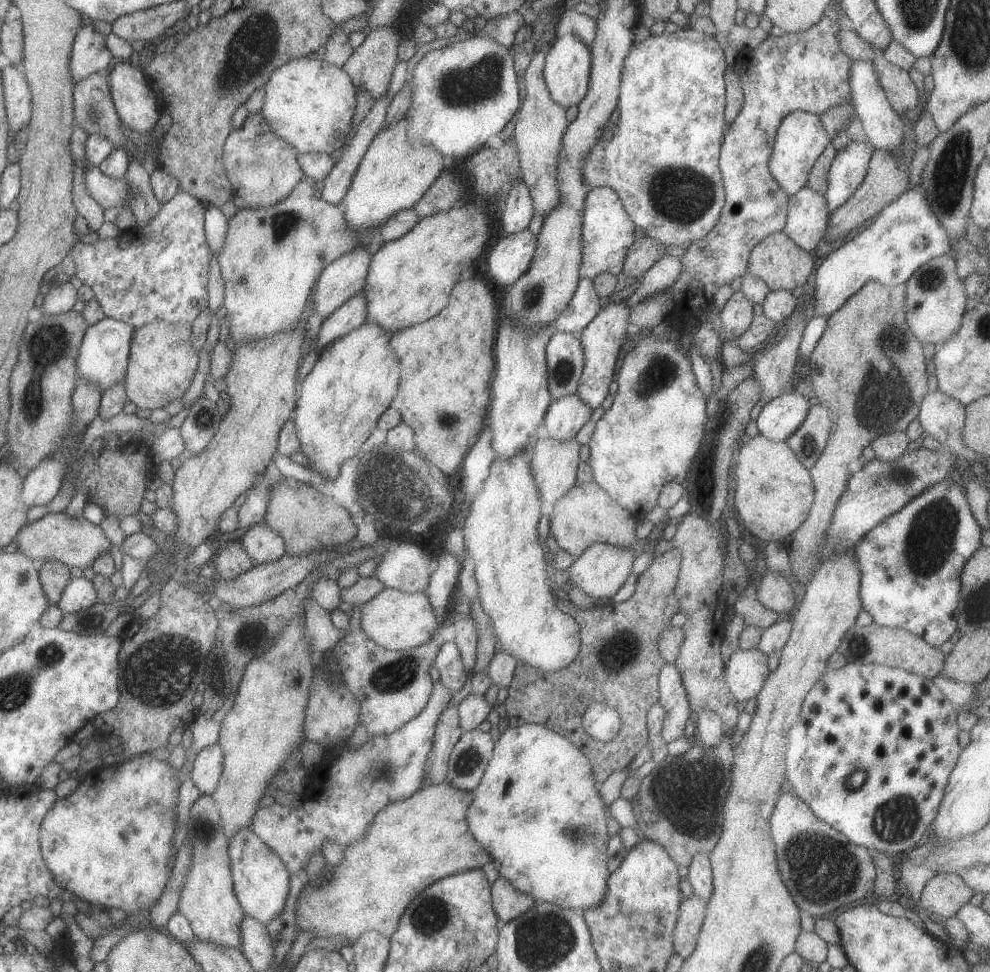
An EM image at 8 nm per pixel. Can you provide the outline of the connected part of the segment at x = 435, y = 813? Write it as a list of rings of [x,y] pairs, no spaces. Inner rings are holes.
[[[446,781],[442,784],[425,786],[411,794],[410,798],[382,808],[372,820],[370,830],[364,834],[364,838],[343,849],[344,860],[340,862],[340,866],[332,868],[317,884],[306,884],[296,904],[297,931],[311,932],[313,938],[342,937],[352,947],[368,930],[380,932],[382,936],[391,938],[400,924],[406,906],[422,890],[452,874],[476,868],[490,868],[492,861],[490,854],[474,840],[474,836],[468,830],[466,812],[472,798],[474,798],[472,792],[464,792]]]

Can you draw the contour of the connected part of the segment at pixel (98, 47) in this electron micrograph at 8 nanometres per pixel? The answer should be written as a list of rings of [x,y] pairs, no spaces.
[[[92,24],[84,25],[78,29],[72,45],[70,76],[76,83],[78,80],[88,78],[90,74],[104,73],[113,57],[106,46],[105,36]]]

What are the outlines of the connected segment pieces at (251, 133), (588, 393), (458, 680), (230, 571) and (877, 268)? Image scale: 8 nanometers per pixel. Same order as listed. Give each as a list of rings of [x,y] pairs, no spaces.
[[[262,112],[249,114],[244,124],[239,128],[233,128],[225,140],[223,162],[226,168],[228,180],[231,182],[234,196],[244,199],[246,208],[264,208],[272,206],[276,202],[282,202],[300,180],[305,177],[302,166],[297,159],[297,150],[290,146],[286,140],[282,140],[278,134],[274,134],[262,116]]]
[[[626,300],[612,302],[601,308],[600,312],[594,316],[579,334],[584,350],[584,368],[576,393],[582,398],[584,404],[588,404],[592,408],[592,411],[601,406],[609,394],[609,386],[614,380],[614,368],[620,349],[624,345],[628,333],[632,332],[630,310],[632,310],[632,306],[628,306]]]
[[[454,641],[442,643],[434,665],[440,672],[440,682],[452,693],[464,686],[469,672],[464,668],[461,652]]]
[[[235,541],[220,544],[211,564],[215,565],[217,578],[221,580],[234,580],[255,565],[241,543]]]
[[[922,184],[907,190],[896,202],[886,206],[871,227],[831,252],[817,268],[815,294],[810,312],[830,318],[838,312],[868,280],[898,286],[929,260],[950,254],[947,230],[932,211],[932,202]]]

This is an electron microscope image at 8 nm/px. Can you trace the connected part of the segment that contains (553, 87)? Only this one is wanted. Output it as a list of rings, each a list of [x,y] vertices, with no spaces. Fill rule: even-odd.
[[[568,34],[557,38],[549,44],[544,65],[544,80],[554,102],[564,108],[578,106],[590,90],[590,73],[592,56],[590,47],[586,46],[576,34]]]

